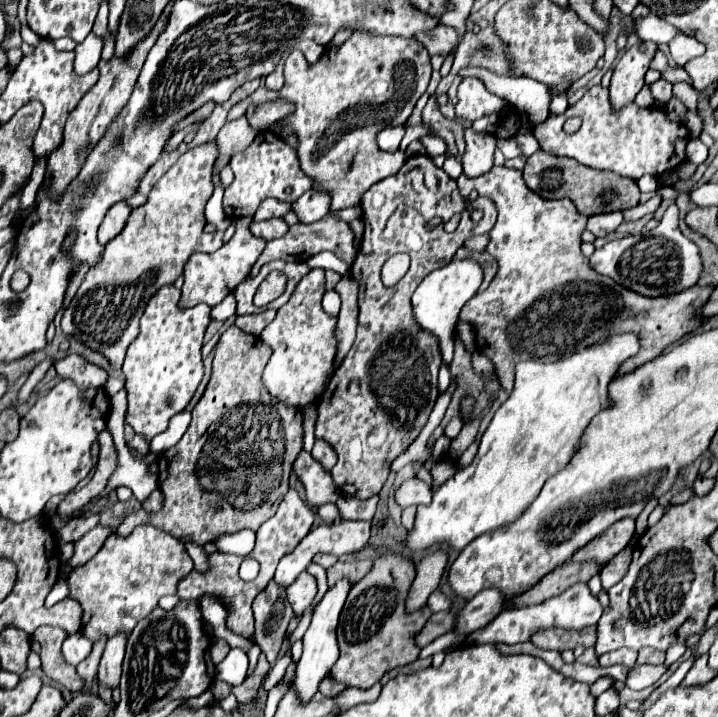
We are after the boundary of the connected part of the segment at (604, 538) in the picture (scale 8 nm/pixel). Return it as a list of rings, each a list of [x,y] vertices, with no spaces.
[[[630,517],[624,520],[618,520],[616,524],[612,524],[612,528],[608,528],[604,534],[596,536],[592,542],[588,542],[584,548],[580,548],[572,560],[574,562],[586,562],[586,560],[594,560],[600,562],[602,566],[608,564],[622,548],[628,546],[630,540],[635,533],[635,521]]]

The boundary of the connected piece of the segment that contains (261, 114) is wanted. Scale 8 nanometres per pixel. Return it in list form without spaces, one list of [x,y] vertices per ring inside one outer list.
[[[284,99],[266,102],[258,106],[252,116],[247,116],[249,124],[258,132],[267,130],[271,124],[294,111],[294,105]]]

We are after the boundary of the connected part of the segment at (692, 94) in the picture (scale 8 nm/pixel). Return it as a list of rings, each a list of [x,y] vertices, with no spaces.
[[[676,82],[676,84],[674,84],[674,96],[676,96],[678,100],[682,100],[688,110],[694,110],[696,104],[698,104],[698,94],[696,94],[696,90],[690,88],[690,86],[684,84],[684,82]]]

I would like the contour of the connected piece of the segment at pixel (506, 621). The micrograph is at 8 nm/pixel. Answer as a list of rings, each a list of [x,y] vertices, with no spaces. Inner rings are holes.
[[[574,584],[568,590],[564,590],[562,594],[548,598],[540,604],[532,604],[532,606],[524,606],[524,608],[516,608],[516,610],[508,610],[504,612],[504,616],[498,616],[492,624],[488,624],[488,628],[480,628],[476,632],[472,632],[466,642],[504,642],[504,644],[518,644],[518,642],[528,642],[528,636],[532,636],[534,630],[542,630],[542,628],[564,628],[564,630],[582,630],[586,626],[594,626],[598,624],[600,616],[602,616],[602,606],[598,602],[596,596],[592,596],[588,584]]]

